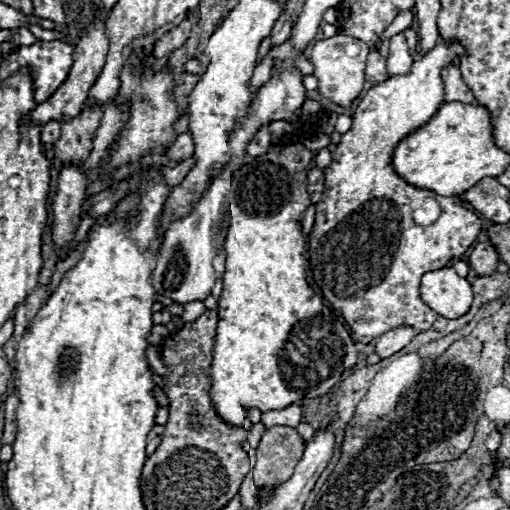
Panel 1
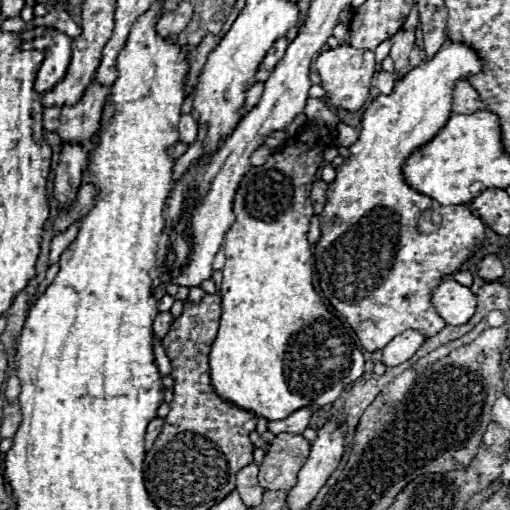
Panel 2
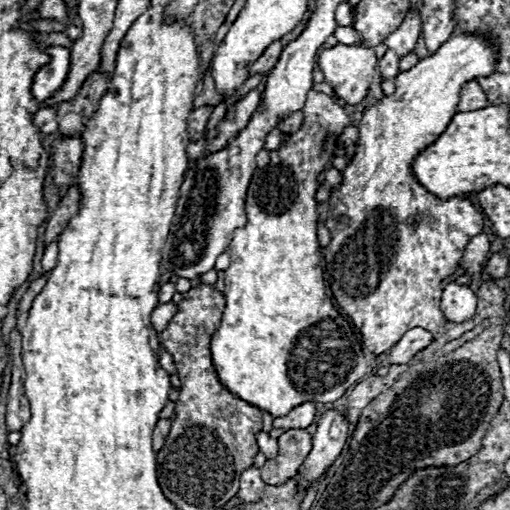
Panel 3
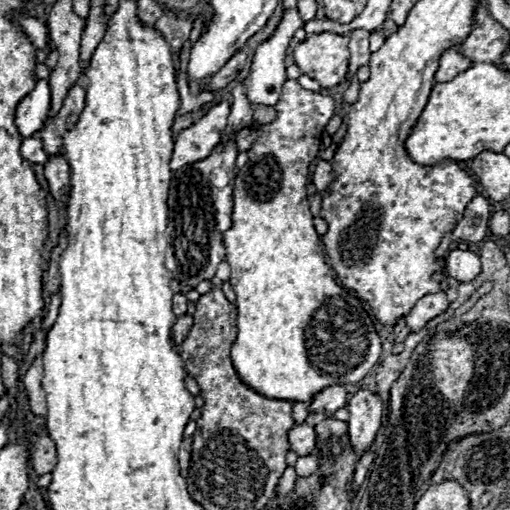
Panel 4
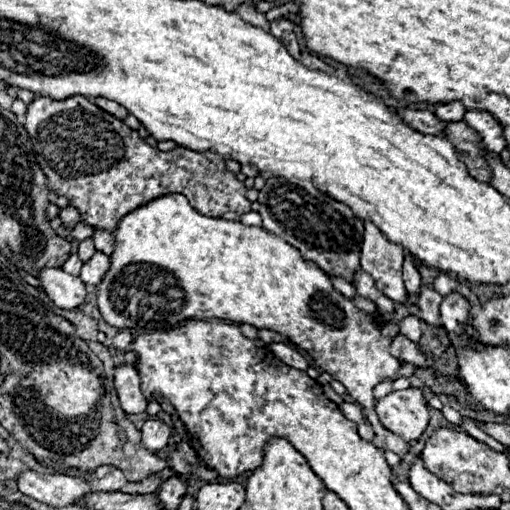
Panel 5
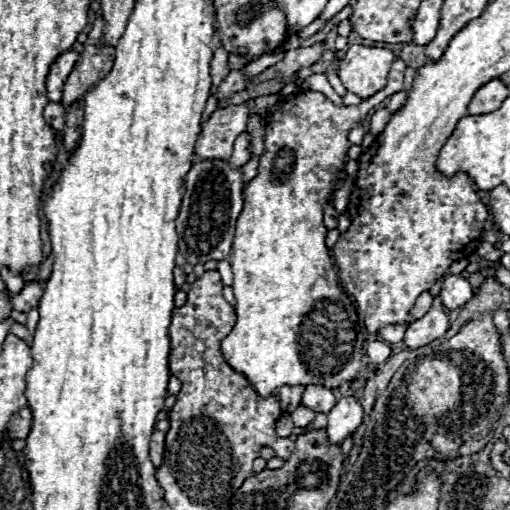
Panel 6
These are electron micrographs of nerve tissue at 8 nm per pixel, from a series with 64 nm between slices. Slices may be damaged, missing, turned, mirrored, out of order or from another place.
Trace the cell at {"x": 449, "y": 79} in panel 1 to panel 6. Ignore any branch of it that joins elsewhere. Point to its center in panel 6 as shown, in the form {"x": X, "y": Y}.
{"x": 489, "y": 97}

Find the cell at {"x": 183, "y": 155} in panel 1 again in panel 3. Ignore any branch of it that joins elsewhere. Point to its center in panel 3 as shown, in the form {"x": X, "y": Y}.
{"x": 197, "y": 124}

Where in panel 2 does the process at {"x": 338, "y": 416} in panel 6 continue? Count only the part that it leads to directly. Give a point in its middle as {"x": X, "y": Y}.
{"x": 326, "y": 454}

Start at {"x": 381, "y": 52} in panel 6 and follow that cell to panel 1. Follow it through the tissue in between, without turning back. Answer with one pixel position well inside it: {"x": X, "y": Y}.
{"x": 339, "y": 64}

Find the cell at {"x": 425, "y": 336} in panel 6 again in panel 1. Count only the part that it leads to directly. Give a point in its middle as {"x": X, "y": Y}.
{"x": 395, "y": 341}

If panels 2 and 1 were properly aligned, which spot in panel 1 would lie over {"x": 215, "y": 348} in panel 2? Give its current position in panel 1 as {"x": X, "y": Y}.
{"x": 217, "y": 358}

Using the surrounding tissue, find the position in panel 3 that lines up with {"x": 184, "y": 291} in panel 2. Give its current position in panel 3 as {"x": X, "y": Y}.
{"x": 182, "y": 287}

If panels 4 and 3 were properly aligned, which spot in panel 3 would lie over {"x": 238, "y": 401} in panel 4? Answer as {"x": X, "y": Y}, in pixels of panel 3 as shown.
{"x": 217, "y": 394}

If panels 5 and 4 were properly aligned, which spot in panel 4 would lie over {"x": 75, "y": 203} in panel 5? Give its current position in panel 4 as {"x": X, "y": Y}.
{"x": 286, "y": 447}

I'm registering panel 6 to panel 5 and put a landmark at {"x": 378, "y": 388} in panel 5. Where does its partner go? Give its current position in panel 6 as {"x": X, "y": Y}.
{"x": 342, "y": 102}

